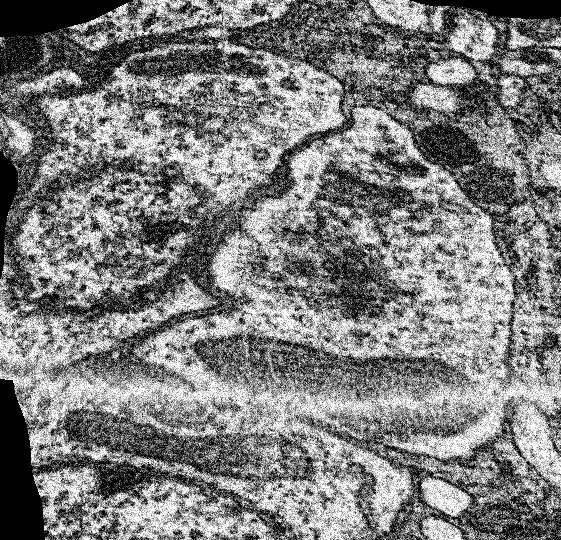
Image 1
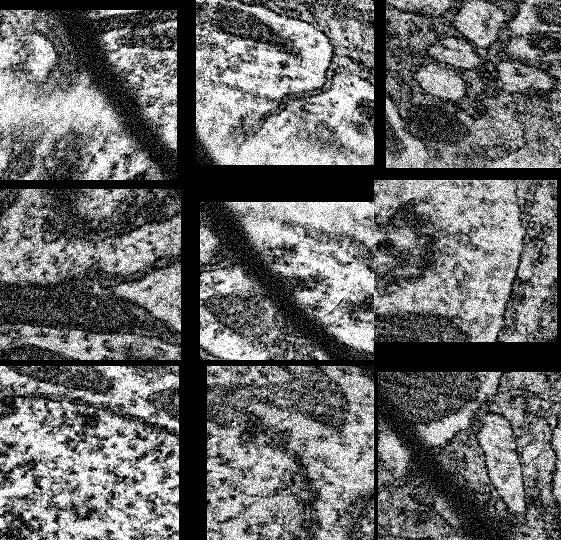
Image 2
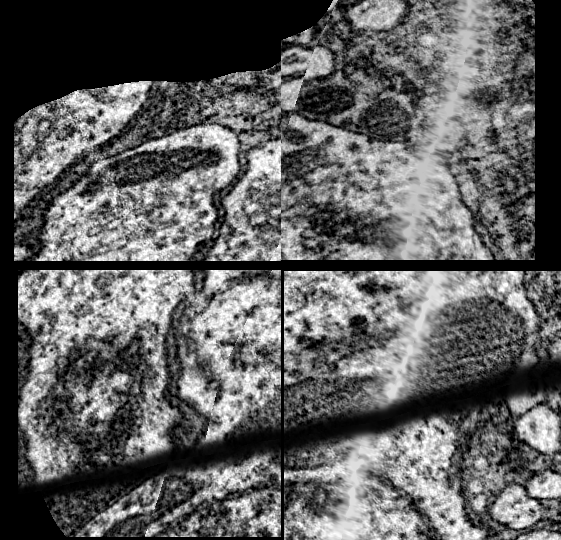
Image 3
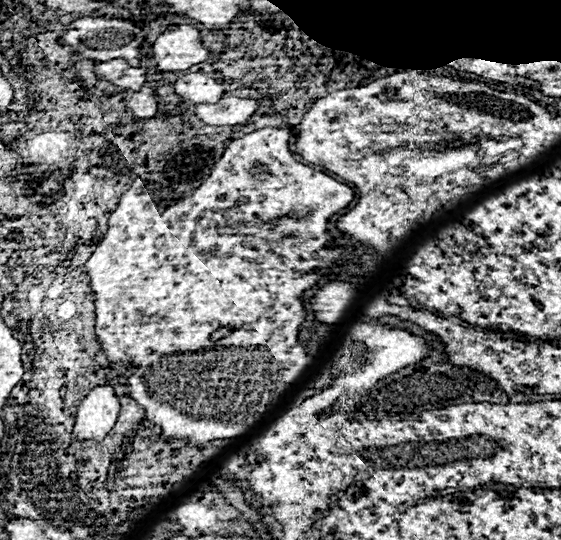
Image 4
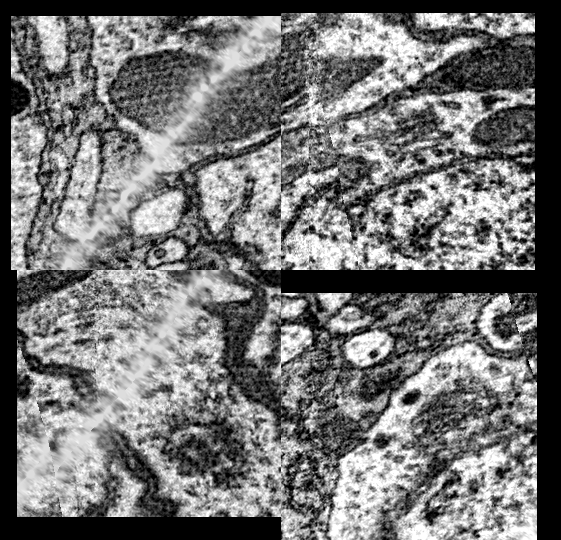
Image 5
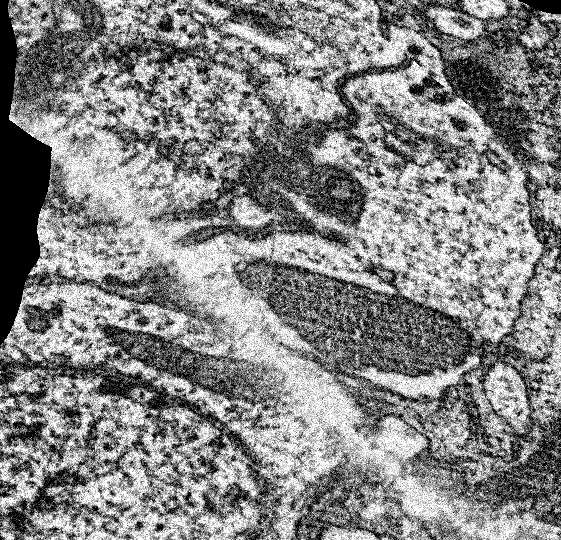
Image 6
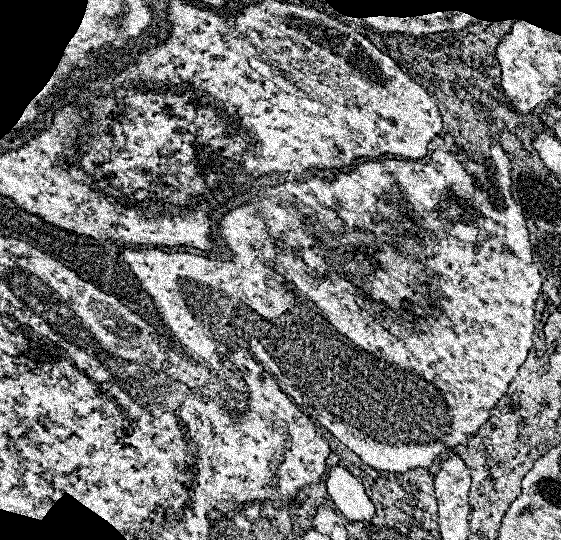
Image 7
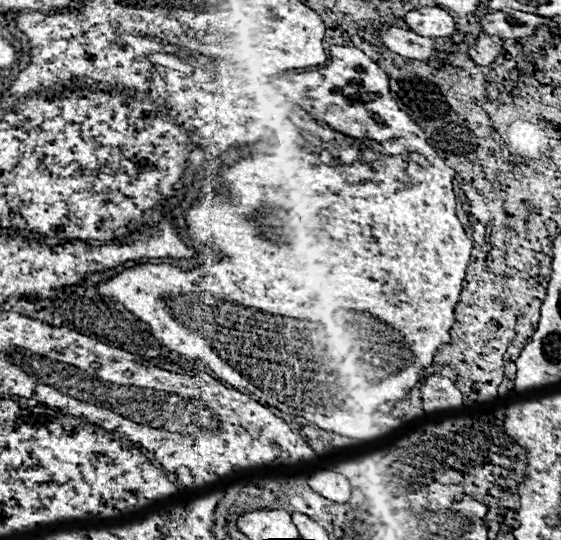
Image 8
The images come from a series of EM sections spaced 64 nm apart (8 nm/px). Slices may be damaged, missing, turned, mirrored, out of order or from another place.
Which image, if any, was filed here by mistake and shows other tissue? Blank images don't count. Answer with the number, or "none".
none

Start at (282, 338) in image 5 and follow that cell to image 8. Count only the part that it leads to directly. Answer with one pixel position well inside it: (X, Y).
(488, 47)

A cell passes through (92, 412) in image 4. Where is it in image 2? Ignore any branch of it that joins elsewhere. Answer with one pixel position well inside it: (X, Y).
(497, 442)

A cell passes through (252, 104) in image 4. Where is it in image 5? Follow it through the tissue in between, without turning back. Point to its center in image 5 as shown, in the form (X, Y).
(365, 348)

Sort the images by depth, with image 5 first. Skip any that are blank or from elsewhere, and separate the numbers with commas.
5, 3, 2, 7, 1, 8, 6, 4

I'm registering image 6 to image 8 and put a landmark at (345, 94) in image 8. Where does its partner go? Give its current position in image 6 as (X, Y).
(426, 96)

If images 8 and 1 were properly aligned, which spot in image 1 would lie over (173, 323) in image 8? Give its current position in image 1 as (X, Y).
(218, 372)

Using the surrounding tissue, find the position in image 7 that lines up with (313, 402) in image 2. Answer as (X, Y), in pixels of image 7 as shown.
(226, 401)

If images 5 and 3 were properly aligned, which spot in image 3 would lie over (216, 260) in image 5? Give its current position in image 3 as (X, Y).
(497, 446)

